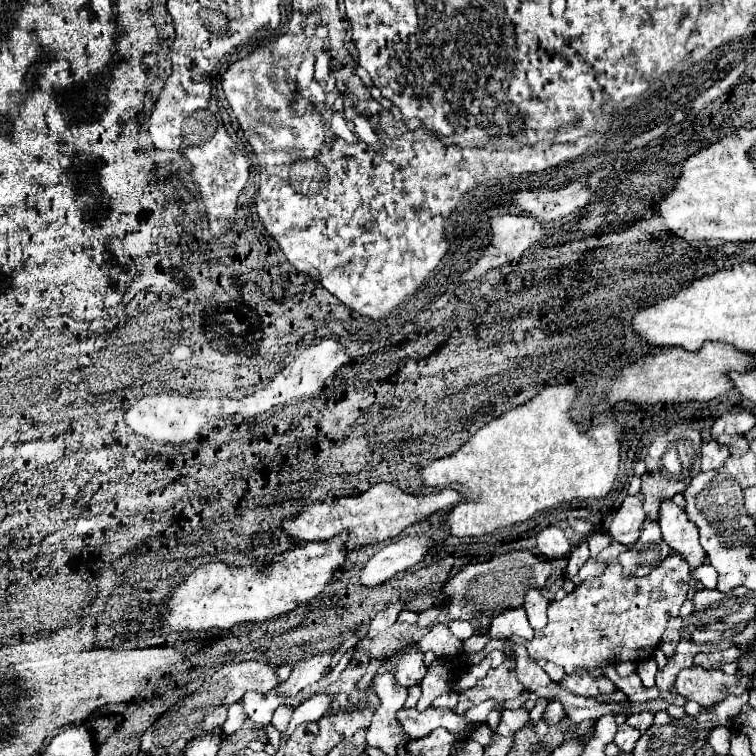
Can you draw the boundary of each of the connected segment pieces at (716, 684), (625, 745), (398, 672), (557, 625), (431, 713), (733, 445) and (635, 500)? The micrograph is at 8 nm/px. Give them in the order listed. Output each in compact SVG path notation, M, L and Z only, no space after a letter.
M691 667L685 671L679 671L675 689L679 695L687 697L689 701L697 701L701 707L713 707L727 695L743 693L745 689L751 689L751 677L735 677L725 675L719 669L703 669L703 667Z
M623 723L623 725L617 727L615 743L617 743L617 747L619 747L621 751L627 751L627 753L629 753L629 751L633 751L633 747L635 747L635 743L637 743L639 737L641 737L641 731L639 731L639 729Z
M414 640L403 642L400 644L399 649L405 647L405 645L409 645L411 650L403 654L409 655L403 655L403 657L397 661L393 673L395 673L397 683L401 683L403 687L411 687L411 685L421 683L421 679L425 677L427 667L423 665L423 653L419 650L417 642Z
M675 553L645 577L623 579L621 567L609 565L603 575L585 579L561 601L551 603L547 609L549 623L545 631L535 631L535 637L527 641L525 647L533 659L547 659L563 667L565 673L585 669L595 679L605 677L605 669L611 663L649 659L659 641L659 647L671 657L679 643L679 629L683 625L683 619L677 615L687 599L687 581L689 565L685 565L685 559Z
M427 707L425 711L401 709L397 711L397 721L403 723L411 739L421 739L439 727L445 727L447 731L461 735L471 725L465 721L463 715L457 715L451 709L443 709L443 707Z
M721 435L717 441L721 445L725 445L725 447L729 447L733 457L741 457L749 449L749 443L747 443L747 439L743 435Z
M643 495L625 497L623 505L619 507L619 511L609 527L609 533L613 535L615 541L619 541L623 545L633 545L639 539L641 525L645 521L641 503L643 503Z

